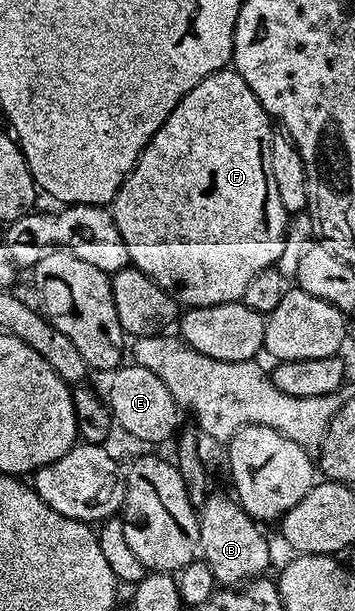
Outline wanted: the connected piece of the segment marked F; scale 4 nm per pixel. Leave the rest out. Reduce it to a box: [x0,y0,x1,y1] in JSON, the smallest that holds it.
[113,71,290,308]

